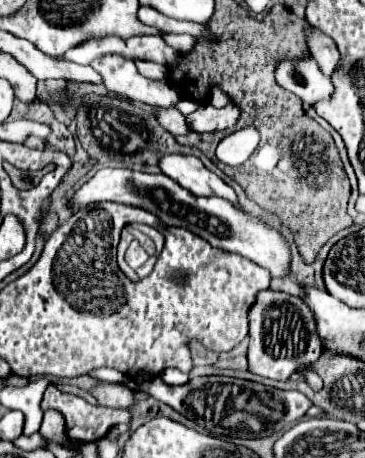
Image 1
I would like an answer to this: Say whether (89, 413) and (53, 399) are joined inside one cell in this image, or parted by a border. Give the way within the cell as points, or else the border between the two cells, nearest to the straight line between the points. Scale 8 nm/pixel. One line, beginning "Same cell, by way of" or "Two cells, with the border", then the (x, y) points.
Same cell, by way of (69, 409)

